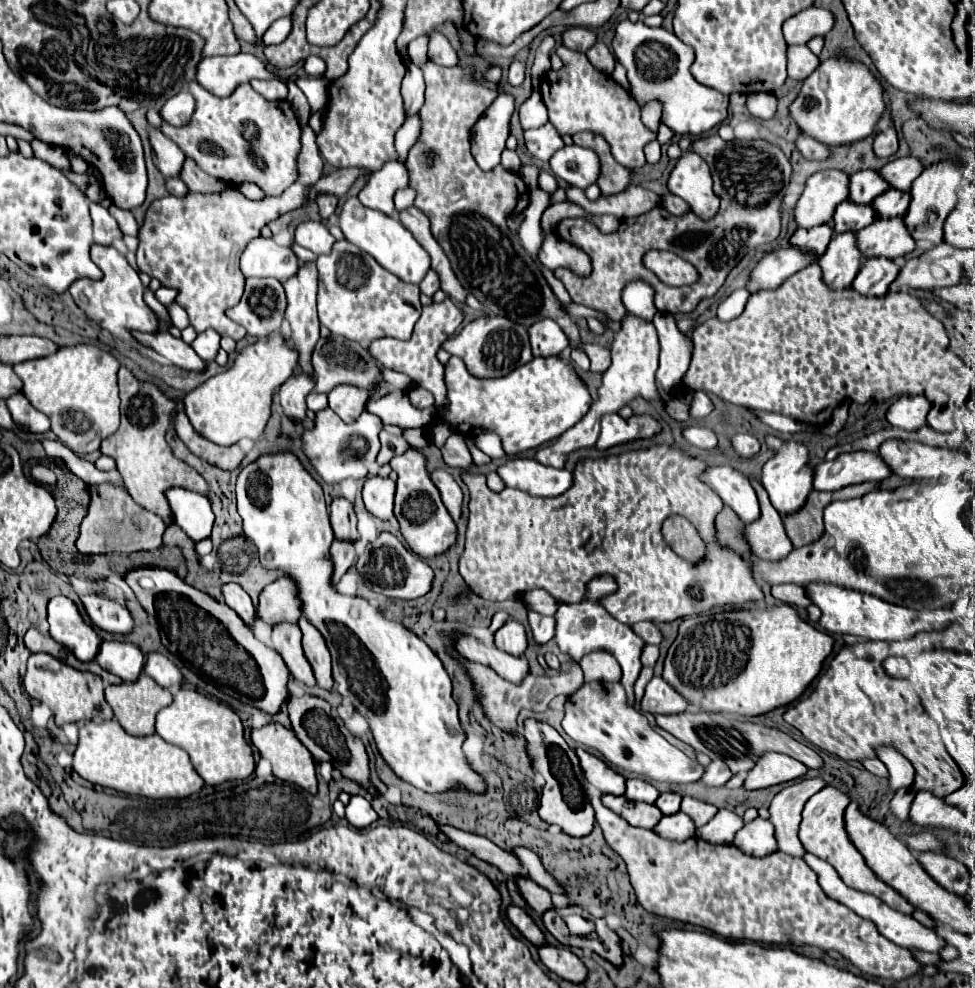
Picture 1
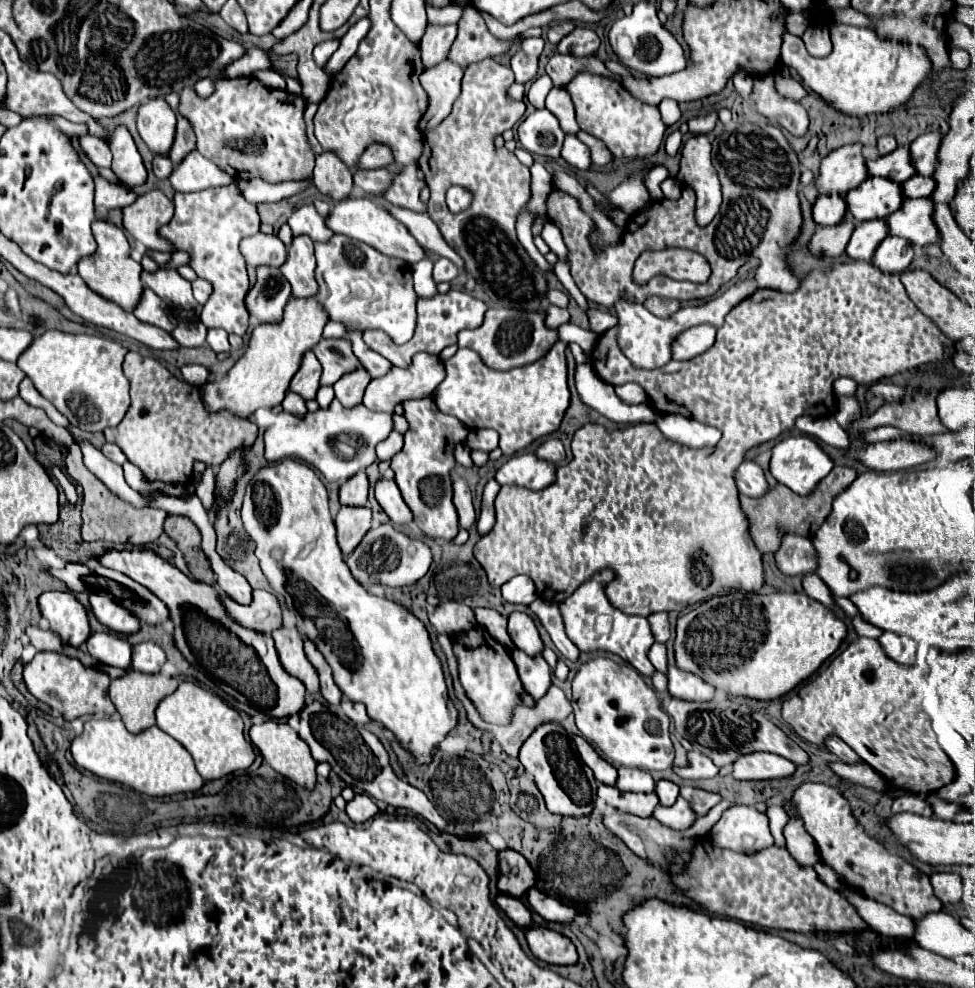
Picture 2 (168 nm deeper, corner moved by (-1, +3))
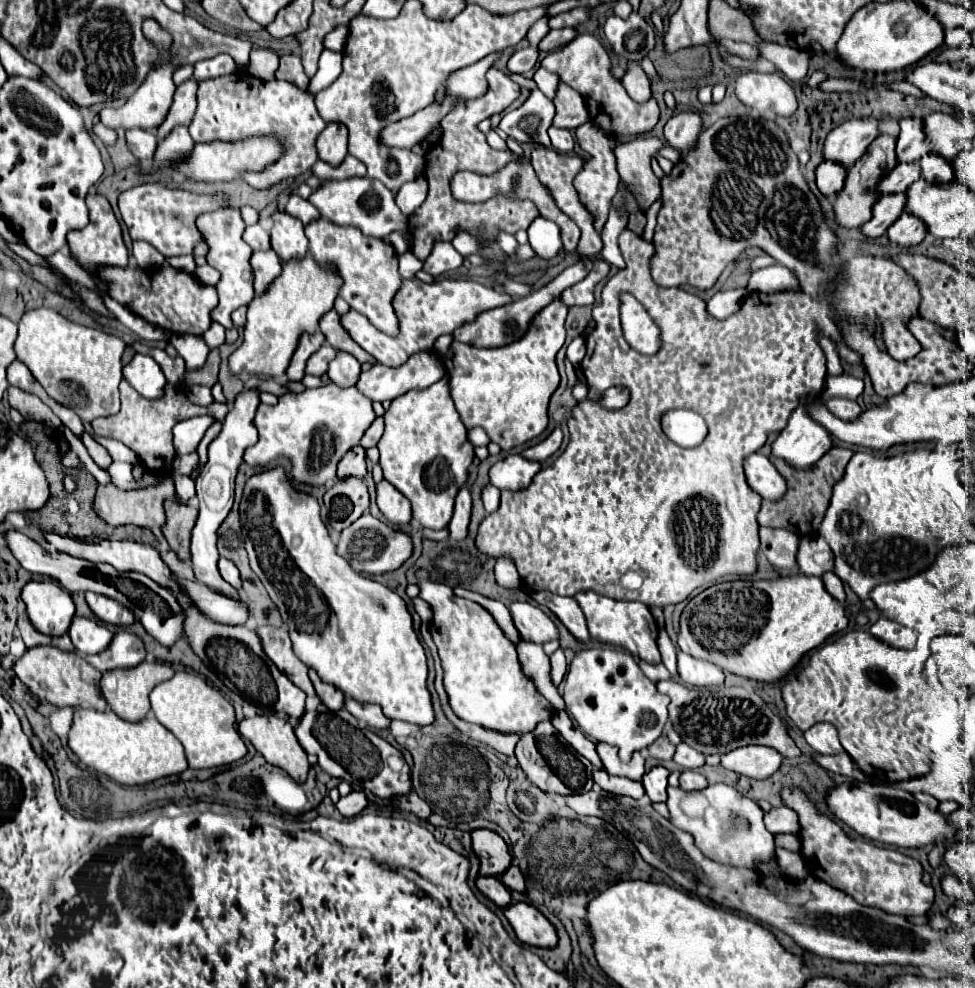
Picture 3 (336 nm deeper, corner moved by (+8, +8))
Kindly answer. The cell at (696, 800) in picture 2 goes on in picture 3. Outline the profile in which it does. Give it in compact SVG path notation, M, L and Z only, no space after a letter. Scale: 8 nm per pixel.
M682 771L680 775L680 787L684 791L696 791L696 789L704 789L704 785L708 785L706 777L698 771Z

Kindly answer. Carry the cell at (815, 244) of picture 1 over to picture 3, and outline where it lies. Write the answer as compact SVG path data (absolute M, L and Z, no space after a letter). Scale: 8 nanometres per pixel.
M822 161L816 169L816 183L824 195L838 193L844 187L846 167L836 161Z

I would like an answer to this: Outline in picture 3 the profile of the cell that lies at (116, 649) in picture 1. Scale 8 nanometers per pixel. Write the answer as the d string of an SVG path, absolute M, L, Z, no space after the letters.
M74 617L72 625L68 629L68 635L80 655L100 653L112 641L112 631L106 625L86 619L86 617Z

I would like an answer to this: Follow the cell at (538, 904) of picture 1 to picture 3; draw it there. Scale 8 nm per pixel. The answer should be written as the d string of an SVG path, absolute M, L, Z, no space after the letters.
M474 829L472 833L472 849L480 859L480 875L498 877L508 865L512 857L508 853L508 845L504 839L490 829Z

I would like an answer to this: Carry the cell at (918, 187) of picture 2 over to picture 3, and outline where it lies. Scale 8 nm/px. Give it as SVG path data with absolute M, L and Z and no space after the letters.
M936 153L924 155L920 159L920 167L922 167L922 177L926 181L932 181L932 183L944 183L946 181L948 183L948 181L956 179L954 165Z

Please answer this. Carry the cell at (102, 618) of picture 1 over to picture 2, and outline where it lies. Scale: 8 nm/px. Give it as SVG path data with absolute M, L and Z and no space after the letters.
M91 594L89 598L95 618L117 634L135 634L139 630L139 618L129 614L121 604L105 598L103 594Z

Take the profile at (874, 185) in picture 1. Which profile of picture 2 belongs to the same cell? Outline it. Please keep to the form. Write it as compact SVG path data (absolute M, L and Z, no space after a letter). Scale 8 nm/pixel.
M909 146L897 148L891 154L879 156L877 160L867 160L867 172L871 178L887 178L903 184L913 176L913 166L909 166Z

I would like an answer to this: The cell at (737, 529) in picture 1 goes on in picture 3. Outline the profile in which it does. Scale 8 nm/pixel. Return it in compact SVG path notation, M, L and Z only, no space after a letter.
M832 447L810 469L794 469L784 459L778 459L778 469L788 481L788 491L780 501L762 501L762 509L758 513L758 523L768 525L768 527L784 527L788 531L800 531L800 527L802 527L802 535L816 533L820 529L820 523L828 509L828 503L832 497L832 487L836 481L840 481L844 477L844 467L850 461L850 457L852 457L852 449Z

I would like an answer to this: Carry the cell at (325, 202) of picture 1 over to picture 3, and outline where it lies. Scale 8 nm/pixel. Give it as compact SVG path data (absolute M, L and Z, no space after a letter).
M330 123L326 129L318 135L316 141L318 157L328 161L330 165L340 165L344 157L348 155L348 129L342 123Z

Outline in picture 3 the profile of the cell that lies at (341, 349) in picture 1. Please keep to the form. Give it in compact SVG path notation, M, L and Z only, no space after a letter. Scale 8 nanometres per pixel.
M328 343L322 345L316 353L310 355L310 359L306 363L306 373L316 375L316 377L324 375L328 369L328 361L332 361L332 357L336 357L336 349L332 349Z

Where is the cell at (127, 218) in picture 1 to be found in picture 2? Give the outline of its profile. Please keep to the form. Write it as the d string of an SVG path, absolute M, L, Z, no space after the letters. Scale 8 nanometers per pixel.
M153 190L139 196L133 204L123 208L123 228L143 246L173 252L169 242L159 238L157 230L173 216L173 202L163 192Z

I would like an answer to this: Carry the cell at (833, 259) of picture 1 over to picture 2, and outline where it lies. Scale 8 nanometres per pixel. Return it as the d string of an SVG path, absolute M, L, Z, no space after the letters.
M885 220L857 222L845 248L845 254L853 260L869 260L873 256L873 250L877 248L877 242L881 242L887 236L885 230L887 230Z

